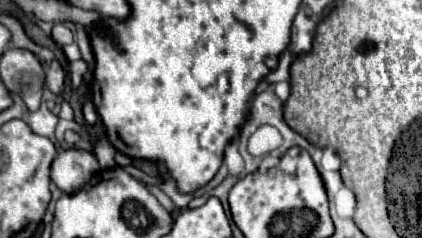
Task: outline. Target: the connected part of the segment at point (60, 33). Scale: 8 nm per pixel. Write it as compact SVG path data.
M57 23L55 27L53 27L53 41L59 45L59 47L63 47L63 45L69 45L69 43L73 43L73 33L65 27L65 25L61 25L61 23Z

